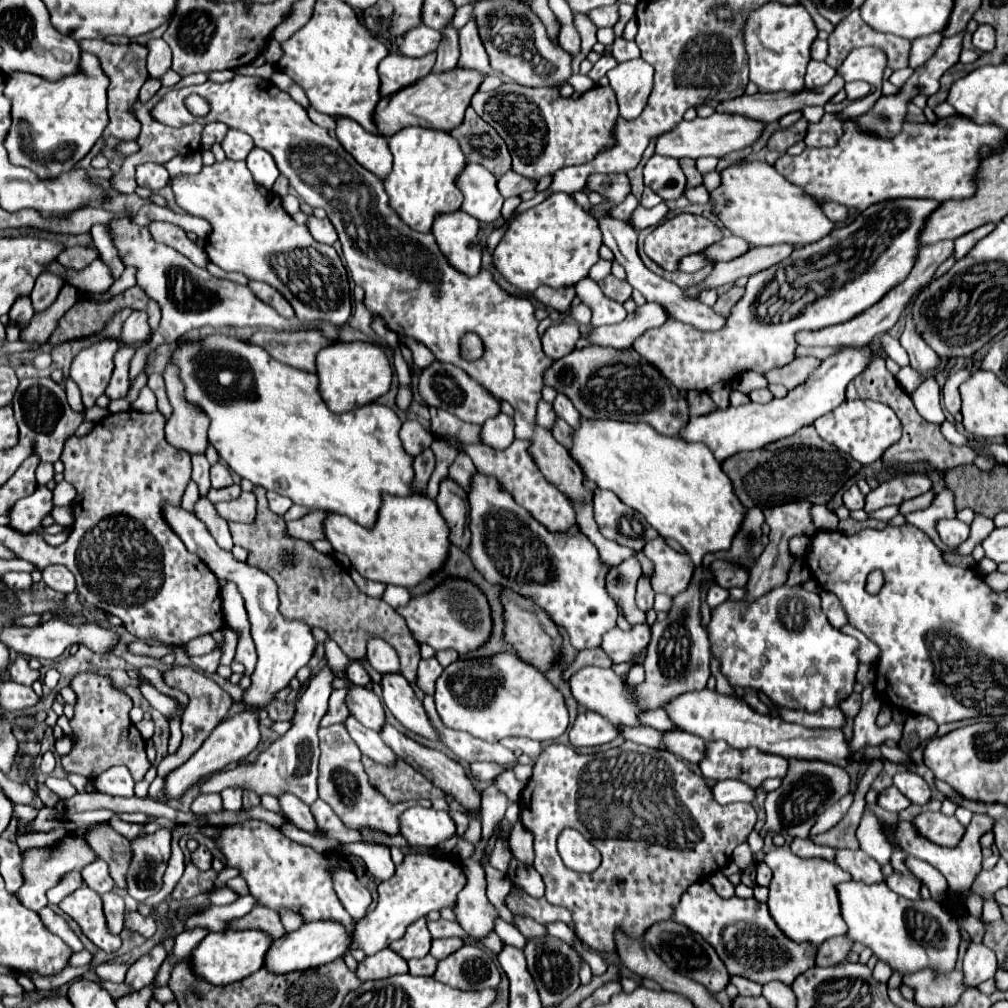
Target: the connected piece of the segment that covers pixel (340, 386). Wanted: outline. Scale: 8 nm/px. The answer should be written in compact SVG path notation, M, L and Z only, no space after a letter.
M337 341L319 351L317 377L321 383L321 393L325 395L331 411L355 411L365 403L373 403L389 391L393 371L385 351L379 345L367 341Z

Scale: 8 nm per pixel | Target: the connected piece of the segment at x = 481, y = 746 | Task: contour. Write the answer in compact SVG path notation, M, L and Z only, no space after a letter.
M425 695L423 699L423 707L427 711L427 717L431 721L431 725L435 727L435 731L439 733L439 741L443 745L447 745L459 759L467 761L467 763L475 763L475 761L495 761L499 765L513 765L515 763L515 755L513 751L509 751L507 747L503 747L501 743L485 743L481 739L471 737L469 733L461 733L461 731L453 731L447 729L443 725L443 721L437 717L435 711L435 701L433 697Z

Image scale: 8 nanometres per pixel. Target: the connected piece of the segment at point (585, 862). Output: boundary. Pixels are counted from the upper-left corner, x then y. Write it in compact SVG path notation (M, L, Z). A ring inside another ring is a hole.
M565 829L558 837L557 848L563 863L573 871L591 873L601 863L601 853L579 831Z

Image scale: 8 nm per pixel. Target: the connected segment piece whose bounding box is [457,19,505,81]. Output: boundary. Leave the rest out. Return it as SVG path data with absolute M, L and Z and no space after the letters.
M473 19L459 29L459 49L461 49L461 57L459 57L459 63L457 67L467 67L467 69L473 69L485 77L499 77L505 81L505 75L501 75L499 71L495 71L489 63L489 55L477 35L477 27L473 23Z

